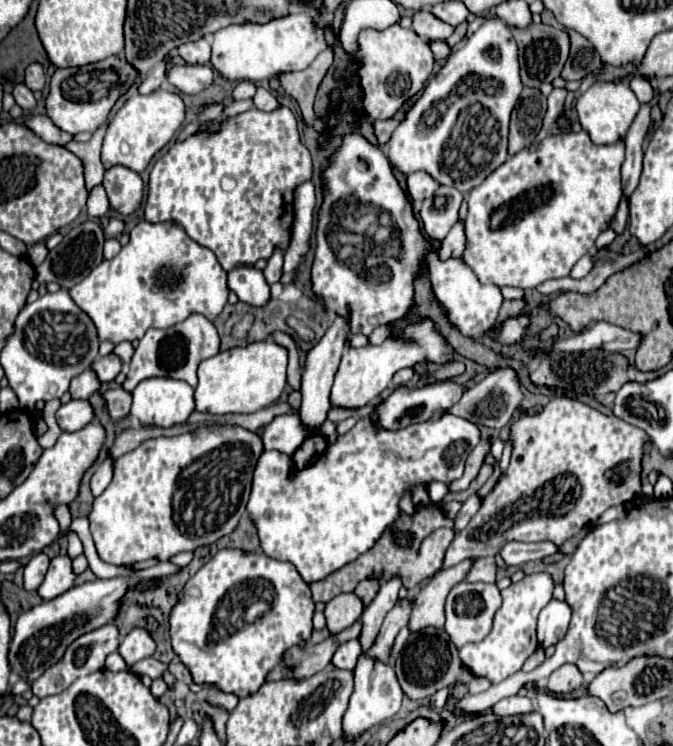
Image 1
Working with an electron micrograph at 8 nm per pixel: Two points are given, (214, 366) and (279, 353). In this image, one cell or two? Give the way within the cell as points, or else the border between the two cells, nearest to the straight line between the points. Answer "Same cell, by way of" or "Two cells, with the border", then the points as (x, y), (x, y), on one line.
Same cell, by way of (271, 365)

